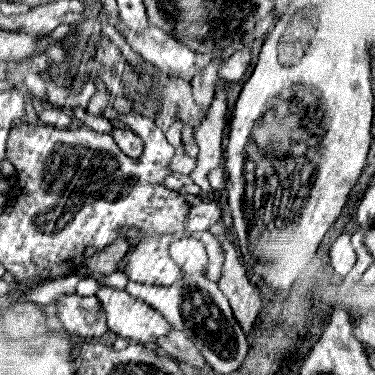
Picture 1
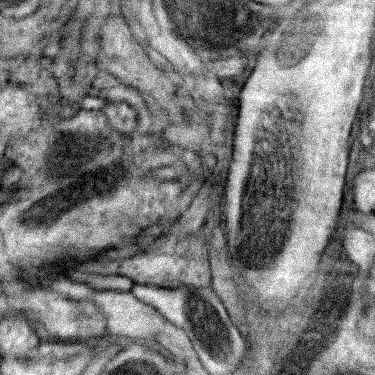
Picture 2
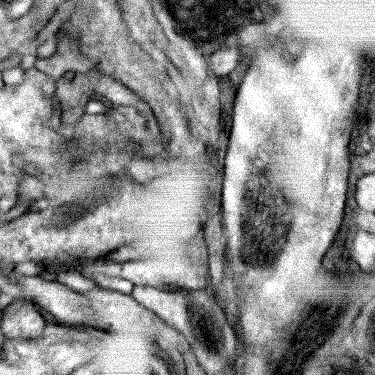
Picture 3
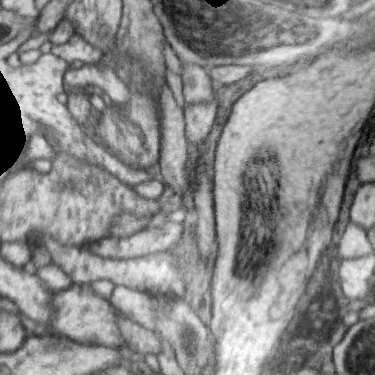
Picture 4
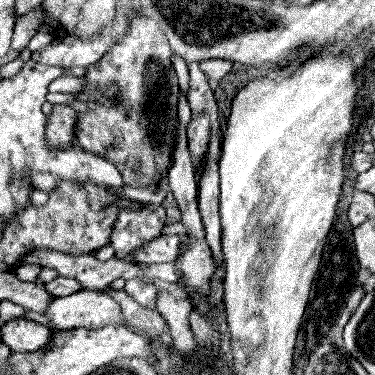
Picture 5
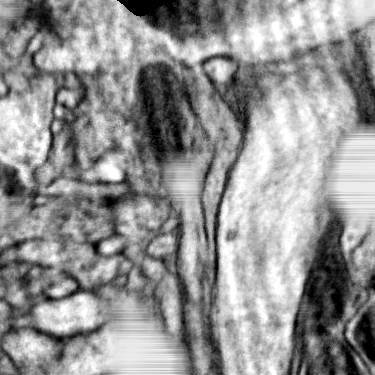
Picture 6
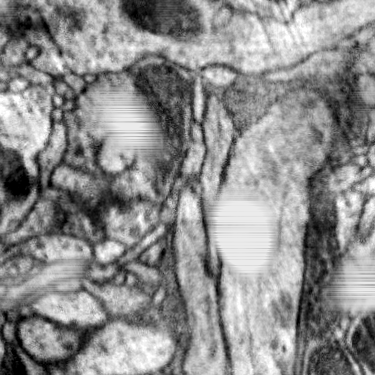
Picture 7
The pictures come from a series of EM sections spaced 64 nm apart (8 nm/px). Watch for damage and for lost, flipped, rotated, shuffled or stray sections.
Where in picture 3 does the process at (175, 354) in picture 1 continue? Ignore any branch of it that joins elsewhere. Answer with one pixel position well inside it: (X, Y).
(168, 339)

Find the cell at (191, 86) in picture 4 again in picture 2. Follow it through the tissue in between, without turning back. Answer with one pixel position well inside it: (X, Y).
(186, 61)

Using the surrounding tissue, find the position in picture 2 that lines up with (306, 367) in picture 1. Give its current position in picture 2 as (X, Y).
(319, 360)

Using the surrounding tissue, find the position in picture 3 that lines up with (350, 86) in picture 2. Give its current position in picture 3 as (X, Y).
(347, 91)

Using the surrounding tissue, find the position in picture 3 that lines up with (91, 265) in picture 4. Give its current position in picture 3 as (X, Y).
(110, 269)

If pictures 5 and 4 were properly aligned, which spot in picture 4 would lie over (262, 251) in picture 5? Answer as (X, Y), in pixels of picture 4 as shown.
(252, 253)

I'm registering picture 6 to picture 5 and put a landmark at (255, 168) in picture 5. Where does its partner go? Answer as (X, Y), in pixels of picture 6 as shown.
(265, 173)

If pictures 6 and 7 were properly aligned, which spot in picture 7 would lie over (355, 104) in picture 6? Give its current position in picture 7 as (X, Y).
(343, 116)

